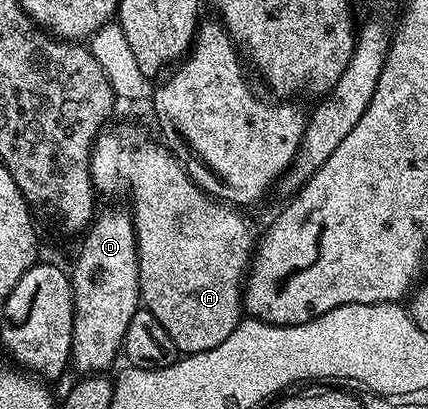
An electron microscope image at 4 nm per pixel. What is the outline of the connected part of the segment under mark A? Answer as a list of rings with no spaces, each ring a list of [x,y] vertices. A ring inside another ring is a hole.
[[[113,127],[103,130],[94,142],[90,172],[95,192],[110,195],[121,189],[122,179],[126,179],[130,186],[130,199],[134,202],[134,232],[138,238],[141,306],[164,325],[179,354],[195,355],[216,349],[220,341],[232,337],[244,318],[244,276],[254,258],[256,231],[254,235],[253,225],[238,212],[241,210],[237,206],[215,201],[200,190],[169,146],[145,139],[134,127]]]

